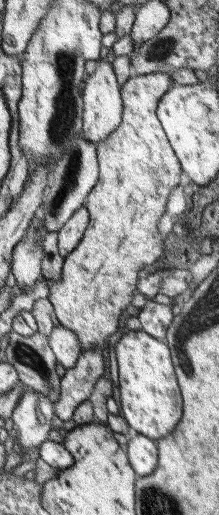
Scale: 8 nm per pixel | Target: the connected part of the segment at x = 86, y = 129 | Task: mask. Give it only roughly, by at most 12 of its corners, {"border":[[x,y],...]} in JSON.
{"border":[[94,61],[82,91],[81,135],[97,145],[121,125],[113,67]]}

